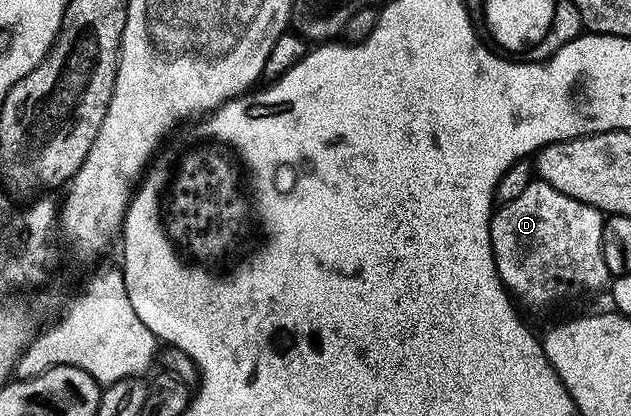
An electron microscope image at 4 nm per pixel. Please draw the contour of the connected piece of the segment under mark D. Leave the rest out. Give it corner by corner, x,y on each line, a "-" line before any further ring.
533,180
520,196
492,215
490,244
498,276
517,303
548,306
571,294
592,294
609,285
602,252
605,215
582,200
574,200
550,184

